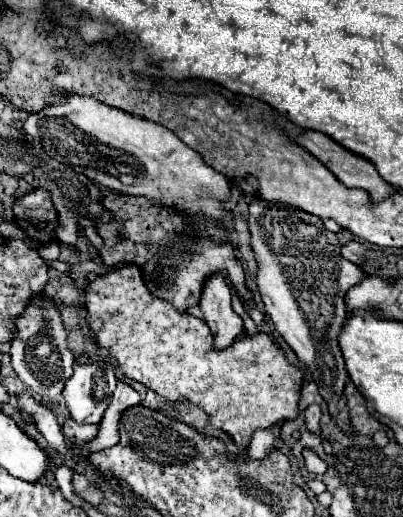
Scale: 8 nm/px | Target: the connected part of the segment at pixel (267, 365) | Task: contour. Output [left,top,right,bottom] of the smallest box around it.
[84,265,302,447]

